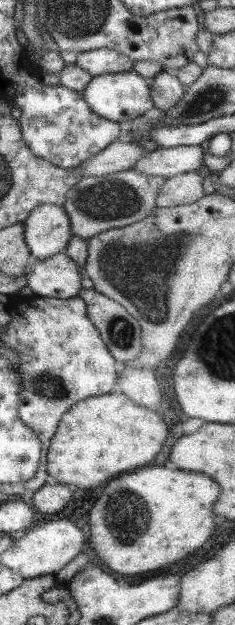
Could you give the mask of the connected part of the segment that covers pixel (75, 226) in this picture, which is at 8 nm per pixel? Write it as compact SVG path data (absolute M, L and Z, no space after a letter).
M131 168L104 174L104 176L87 176L79 179L65 193L62 206L69 217L71 235L88 240L99 232L126 227L143 220L155 208L157 189L163 181L165 178L161 176L139 174Z

